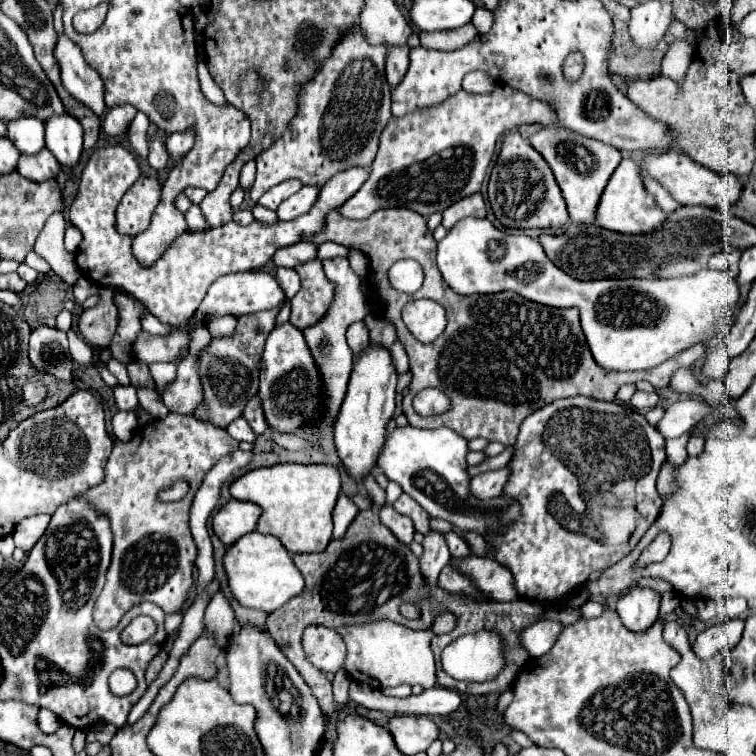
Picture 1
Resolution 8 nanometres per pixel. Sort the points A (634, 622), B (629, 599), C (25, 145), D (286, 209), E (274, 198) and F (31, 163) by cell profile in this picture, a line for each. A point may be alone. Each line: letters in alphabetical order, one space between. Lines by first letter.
A B
C
D
E
F

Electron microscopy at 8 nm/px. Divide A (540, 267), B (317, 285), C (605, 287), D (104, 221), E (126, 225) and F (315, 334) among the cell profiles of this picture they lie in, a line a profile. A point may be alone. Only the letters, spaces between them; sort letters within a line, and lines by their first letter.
A C
B
D
E
F

